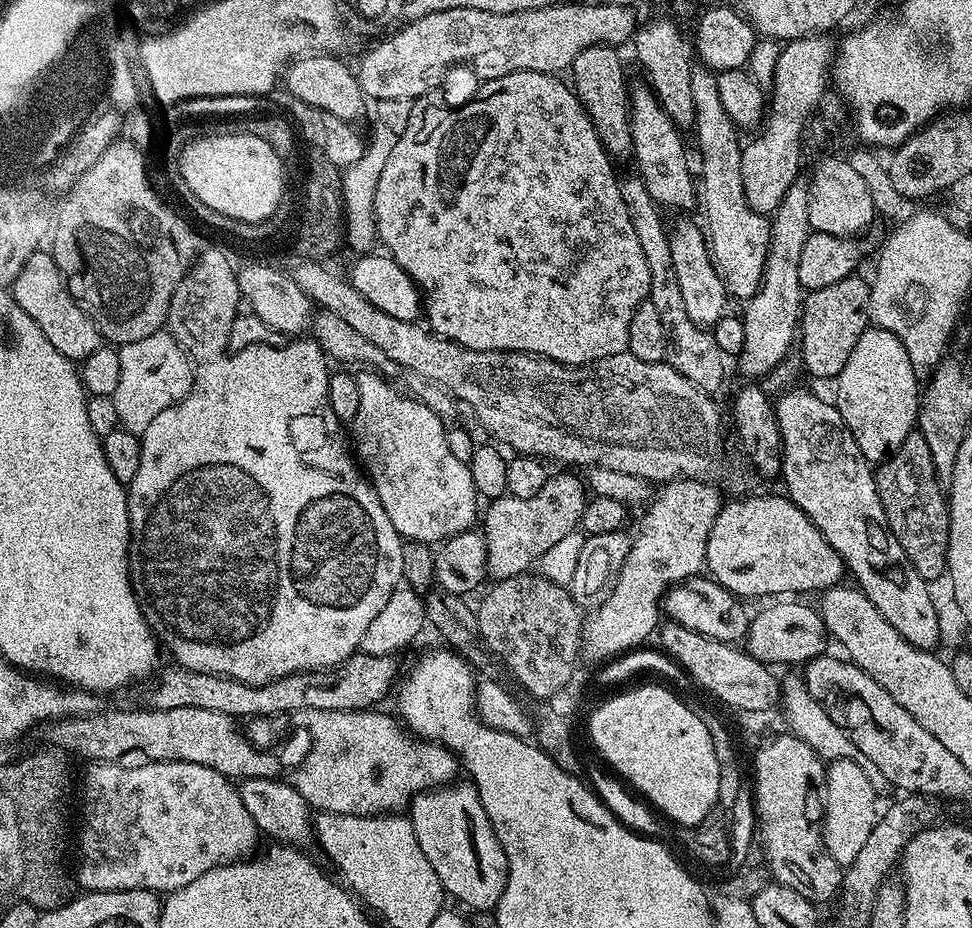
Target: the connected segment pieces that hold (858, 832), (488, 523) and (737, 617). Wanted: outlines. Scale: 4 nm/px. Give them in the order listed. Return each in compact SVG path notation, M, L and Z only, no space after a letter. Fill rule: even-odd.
M857 759L831 761L825 769L824 793L822 796L822 831L824 844L831 857L845 868L858 858L863 843L880 817L878 794L870 782L867 769Z
M562 470L557 474L549 475L546 486L538 490L534 498L514 498L510 495L502 495L497 500L491 501L487 505L488 509L482 512L482 531L486 542L486 566L488 576L493 581L514 578L518 574L529 571L543 556L550 546L554 546L561 538L566 538L566 534L577 531L581 518L584 516L584 506L588 503L590 496L586 491L586 484L583 479L575 476L575 471Z
M699 575L683 584L677 584L675 588L669 588L662 601L662 608L669 621L686 626L703 636L736 644L743 641L748 634L750 612L748 614L744 609L744 604L741 597L726 590L717 580Z

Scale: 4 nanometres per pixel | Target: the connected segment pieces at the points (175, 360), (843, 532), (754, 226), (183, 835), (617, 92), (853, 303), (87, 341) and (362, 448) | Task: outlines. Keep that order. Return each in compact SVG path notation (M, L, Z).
M155 332L150 334L150 338L141 338L139 342L119 345L118 351L122 371L118 378L118 390L114 390L111 398L121 422L127 421L128 416L138 415L139 412L148 412L149 417L157 416L162 414L162 410L187 398L192 388L194 365L171 332Z
M801 386L785 391L775 401L775 413L778 430L781 434L782 446L782 481L788 489L786 495L793 500L818 526L818 530L826 540L834 546L834 550L844 559L844 565L861 592L870 598L870 602L878 608L878 612L894 626L906 642L913 646L932 650L940 640L940 616L936 613L936 604L932 601L932 592L928 589L929 581L910 566L910 558L906 558L906 550L902 550L902 542L894 538L892 527L888 524L886 510L882 506L882 498L878 494L876 472L873 465L859 449L854 434L847 428L835 403L823 400Z
M703 66L693 67L690 78L696 111L694 133L696 144L700 147L698 223L716 272L724 280L724 287L733 297L747 298L755 296L760 289L772 226L765 213L754 211L746 202L746 194L742 190L742 144L736 141L736 123L722 108L716 78L717 73Z
M158 762L135 766L132 771L93 768L85 797L84 848L74 864L76 880L84 892L146 890L171 894L182 886L190 886L194 878L202 878L210 870L251 857L257 851L256 839L254 818L242 806L239 787L210 766Z
M595 44L574 58L570 69L570 87L580 99L605 152L613 161L631 161L632 126L630 123L630 83L624 78L624 64L615 47Z
M860 274L842 278L842 282L834 282L831 286L822 286L822 290L808 292L804 297L804 307L800 314L798 337L801 340L801 354L804 359L803 371L809 376L817 376L820 380L830 381L840 375L846 366L850 352L857 346L859 338L870 327L870 284Z
M37 250L30 258L26 258L26 266L18 270L18 278L14 278L10 291L18 306L22 306L22 310L26 310L34 322L38 322L38 330L46 334L50 346L54 346L58 354L73 362L82 362L94 354L94 350L101 348L102 337L96 323L80 309L78 302L74 302L51 251Z
M364 370L361 373L357 386L360 397L358 412L350 423L350 440L354 445L355 455L368 479L372 481L372 488L378 494L378 502L382 502L382 510L386 510L394 530L405 541L416 541L431 546L439 545L454 534L469 531L475 525L472 523L475 520L477 523L478 520L476 487L474 478L470 478L468 466L458 462L458 458L450 454L450 446L446 442L448 428L445 421L434 410L430 410L430 406L401 390L395 383L389 382L379 372Z

